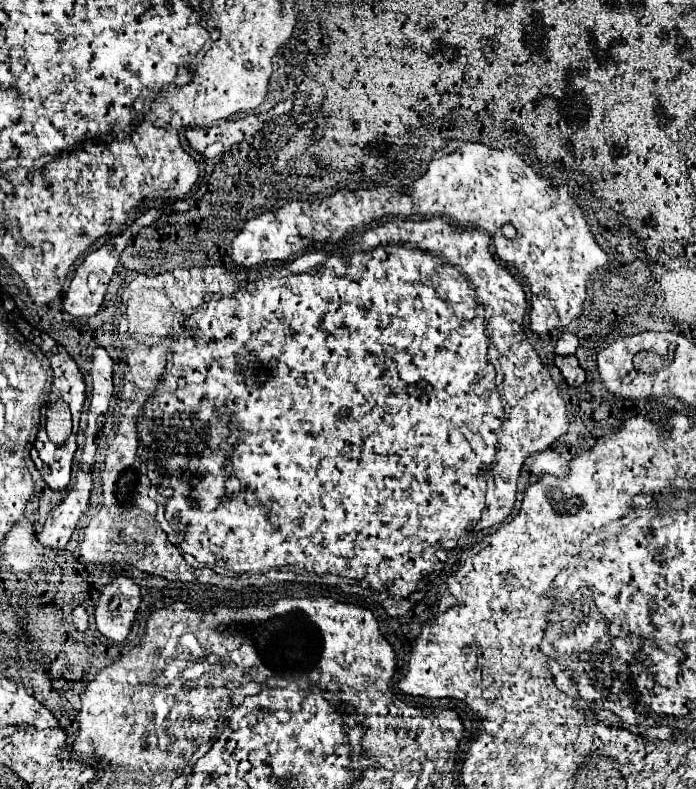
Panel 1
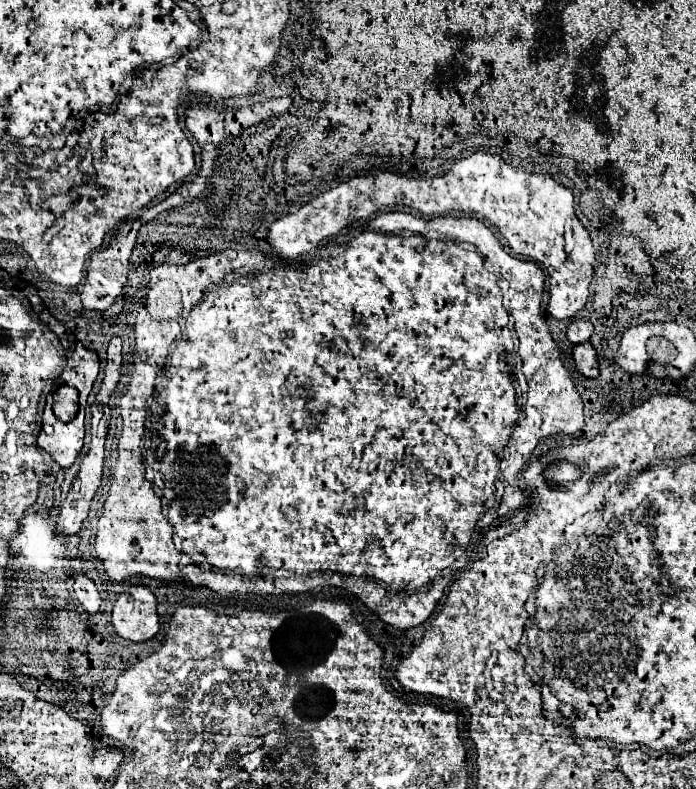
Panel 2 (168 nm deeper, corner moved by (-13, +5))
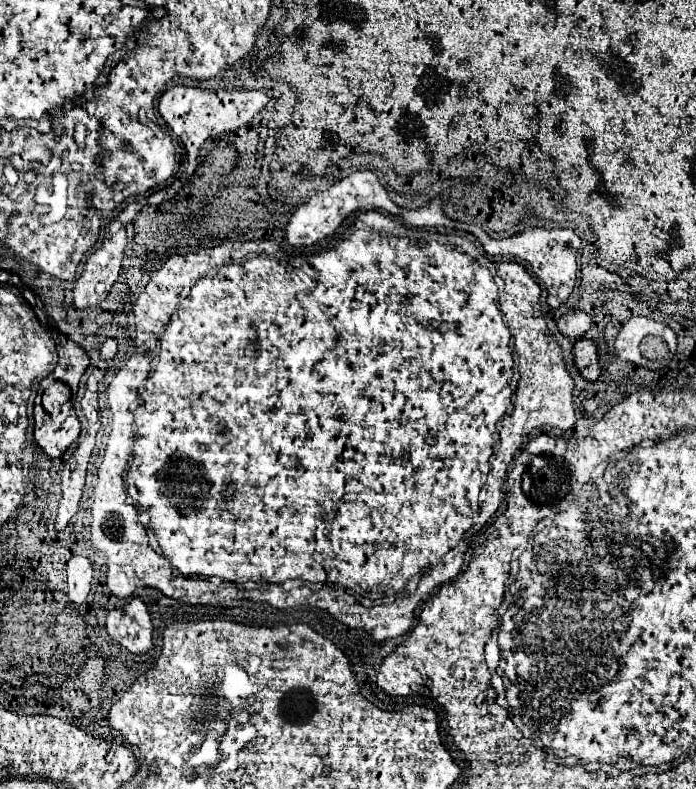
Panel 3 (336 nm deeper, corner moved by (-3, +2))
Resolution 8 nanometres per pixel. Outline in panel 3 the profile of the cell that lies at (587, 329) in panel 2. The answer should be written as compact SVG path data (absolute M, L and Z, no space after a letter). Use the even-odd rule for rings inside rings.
M573 311L573 313L563 315L557 321L557 325L559 325L559 331L563 335L567 335L569 339L579 339L591 327L591 317L583 311Z

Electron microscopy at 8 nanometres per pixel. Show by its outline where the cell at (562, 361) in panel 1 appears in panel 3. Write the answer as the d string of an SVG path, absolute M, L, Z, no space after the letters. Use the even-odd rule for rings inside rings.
M579 339L575 343L575 367L579 369L579 373L589 379L595 381L601 375L601 365L599 365L599 355L597 355L597 345L591 339Z

